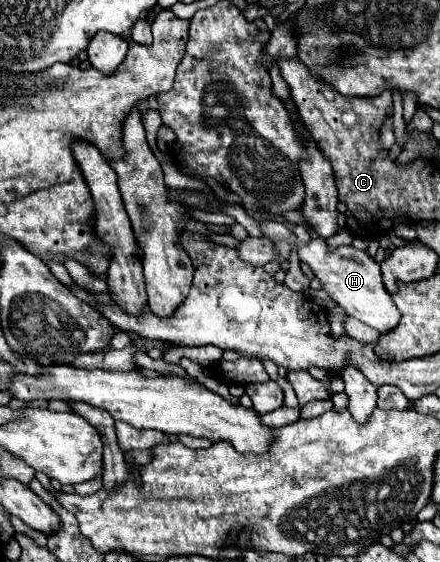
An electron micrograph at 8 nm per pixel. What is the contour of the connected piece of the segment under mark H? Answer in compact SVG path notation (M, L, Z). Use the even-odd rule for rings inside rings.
M259 219L259 227L263 231L263 235L267 239L271 239L273 243L277 241L287 241L291 245L291 249L297 253L301 263L307 263L311 267L311 271L315 273L315 277L321 281L323 291L327 291L327 295L337 303L337 307L341 307L347 315L371 325L377 331L385 331L385 329L393 329L399 321L399 311L391 299L391 295L387 293L383 279L381 279L381 269L379 265L367 255L367 251L359 251L355 247L335 247L329 251L327 241L317 237L311 239L307 245L297 245L297 237L293 233L293 229L277 219Z

